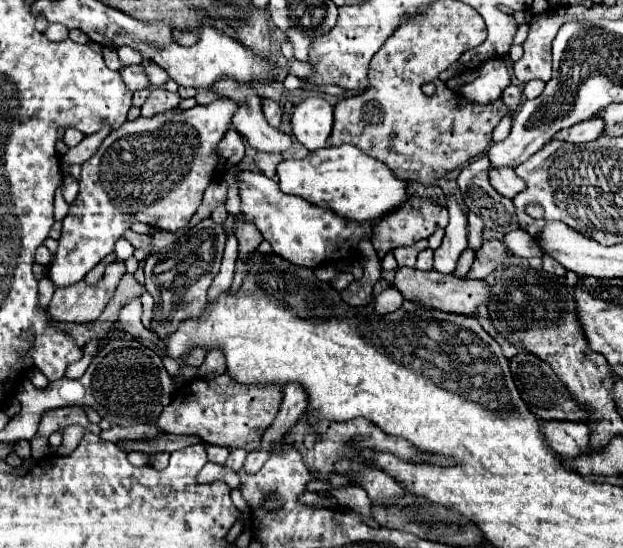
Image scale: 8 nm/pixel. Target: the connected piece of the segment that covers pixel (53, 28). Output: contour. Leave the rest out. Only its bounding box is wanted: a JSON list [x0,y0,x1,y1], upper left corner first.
[45,24,67,42]

